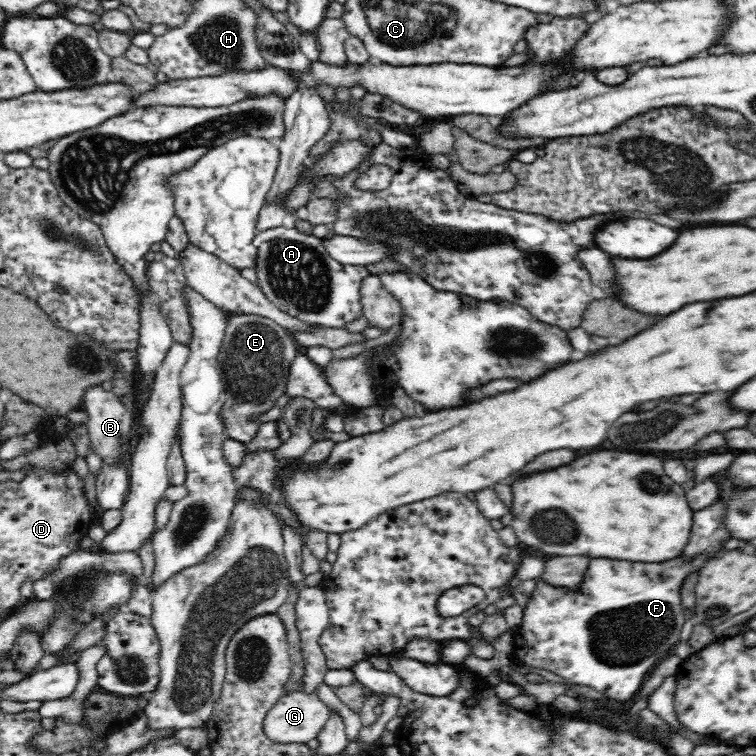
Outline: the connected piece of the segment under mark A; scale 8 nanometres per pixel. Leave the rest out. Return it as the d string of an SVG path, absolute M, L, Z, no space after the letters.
M270 228L257 233L253 244L257 248L256 253L256 284L266 299L278 309L289 314L292 318L302 320L306 325L321 325L332 329L342 329L346 323L353 322L362 316L360 305L360 290L362 280L368 274L364 266L344 265L336 262L327 254L322 246L321 239L313 235L307 236L297 229Z

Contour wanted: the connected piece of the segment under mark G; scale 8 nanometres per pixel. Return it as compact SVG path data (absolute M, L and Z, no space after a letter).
M300 690L284 695L268 710L263 720L264 734L274 744L307 744L316 739L317 734L330 718L331 710L322 704L316 694L306 694Z

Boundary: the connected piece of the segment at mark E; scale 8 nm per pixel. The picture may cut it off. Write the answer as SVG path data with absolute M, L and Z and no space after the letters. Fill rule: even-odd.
M231 314L226 333L218 354L226 400L218 418L230 438L245 443L259 429L256 423L247 418L274 407L276 400L284 394L291 362L301 349L288 329L276 324L274 320L254 314Z

